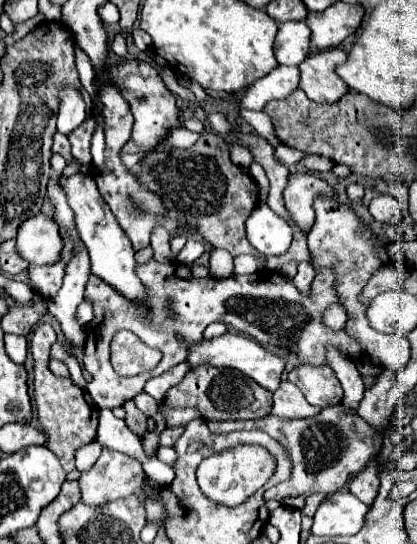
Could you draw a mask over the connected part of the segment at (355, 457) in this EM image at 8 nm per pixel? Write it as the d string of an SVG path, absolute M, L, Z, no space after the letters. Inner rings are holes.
M333 405L323 409L317 417L309 419L281 419L275 415L265 415L257 421L209 421L207 423L211 431L217 433L229 433L237 429L263 429L273 439L277 439L293 459L293 475L289 481L279 483L265 491L265 499L275 499L281 505L289 505L291 499L307 497L311 493L323 493L333 495L335 491L343 489L349 475L365 469L367 459L379 451L381 447L381 435L365 423L355 413L345 413L341 405Z

